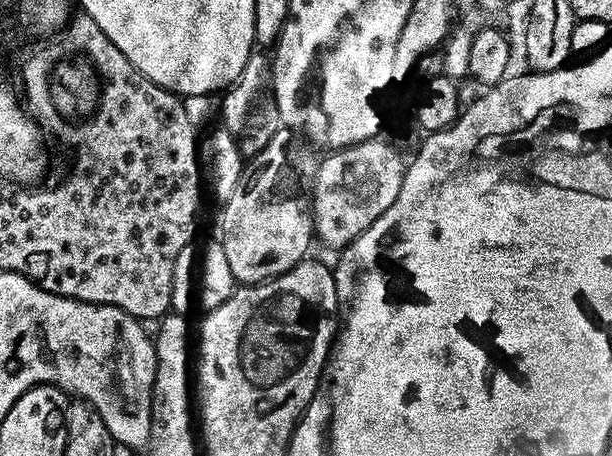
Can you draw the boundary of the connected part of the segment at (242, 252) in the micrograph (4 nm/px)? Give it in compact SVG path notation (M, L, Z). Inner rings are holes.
M279 129L287 131L279 131L263 148L259 151L259 156L255 160L250 160L249 166L245 171L245 178L243 183L237 189L237 194L234 197L229 197L222 204L223 207L223 236L221 242L225 249L225 257L229 260L229 269L233 269L234 277L238 284L247 286L249 284L263 283L267 279L273 279L279 275L289 273L289 269L293 269L298 263L302 263L304 259L308 258L311 247L311 242L316 242L317 236L315 234L315 182L319 176L319 164L321 162L321 155L315 152L315 147L303 135L298 135L298 130L295 129Z

